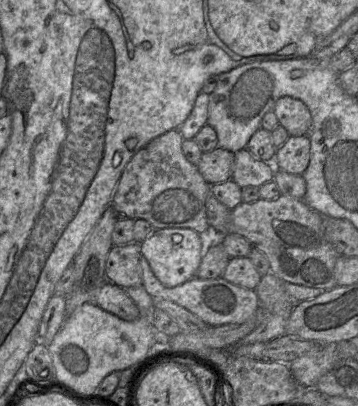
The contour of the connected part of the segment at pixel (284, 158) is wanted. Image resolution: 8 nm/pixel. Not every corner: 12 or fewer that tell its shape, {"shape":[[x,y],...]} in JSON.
{"shape":[[290,136],[273,165],[302,175],[308,167],[309,136]]}

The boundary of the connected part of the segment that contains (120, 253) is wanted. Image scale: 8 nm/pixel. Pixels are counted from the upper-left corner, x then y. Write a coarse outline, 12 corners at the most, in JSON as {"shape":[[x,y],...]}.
{"shape":[[140,243],[113,245],[107,281],[142,286]]}

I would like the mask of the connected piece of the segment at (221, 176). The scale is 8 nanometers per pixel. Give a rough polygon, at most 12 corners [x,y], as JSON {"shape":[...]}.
{"shape":[[220,147],[197,168],[208,184],[231,179],[234,154]]}

